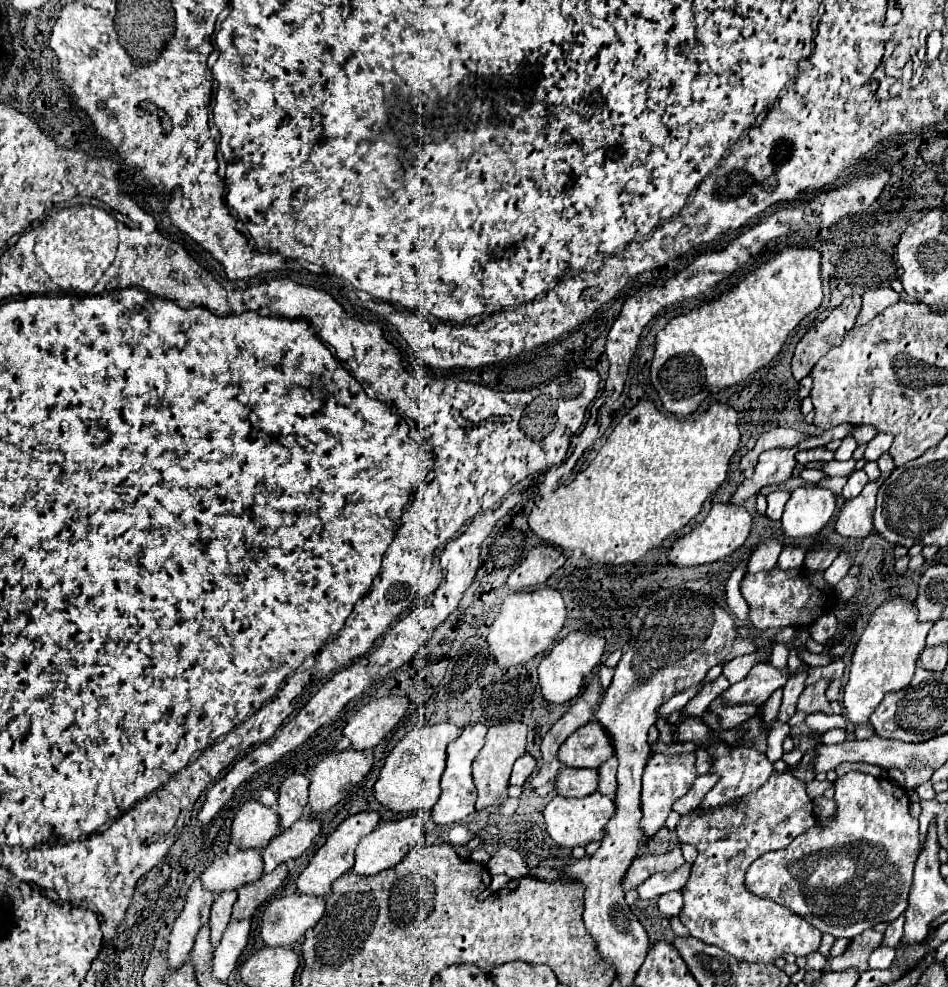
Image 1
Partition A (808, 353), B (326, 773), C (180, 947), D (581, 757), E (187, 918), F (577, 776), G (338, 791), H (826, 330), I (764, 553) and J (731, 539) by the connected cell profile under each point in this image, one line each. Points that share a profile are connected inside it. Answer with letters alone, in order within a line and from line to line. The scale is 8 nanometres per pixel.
A H
B G
C E
D
F
I
J

